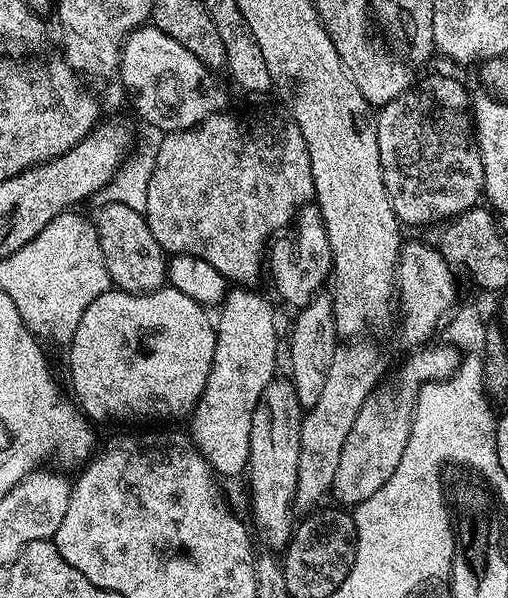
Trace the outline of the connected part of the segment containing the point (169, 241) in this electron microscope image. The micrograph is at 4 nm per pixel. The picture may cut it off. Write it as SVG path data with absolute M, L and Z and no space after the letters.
M223 111L204 119L193 129L178 129L175 133L165 134L163 142L160 144L159 155L156 157L155 170L152 171L151 181L148 183L147 207L144 216L152 235L156 235L156 243L160 243L160 247L165 249L167 254L187 253L193 257L199 257L212 263L212 267L216 267L216 271L220 271L226 276L227 282L254 287L258 285L256 284L258 276L261 273L263 276L264 273L264 258L268 253L268 242L275 235L281 234L285 230L282 228L286 224L287 228L297 218L298 212L313 201L312 159L308 155L308 143L304 143L304 135L294 122L293 117L283 115L283 117L262 117L259 121L238 122L230 114L230 111Z

